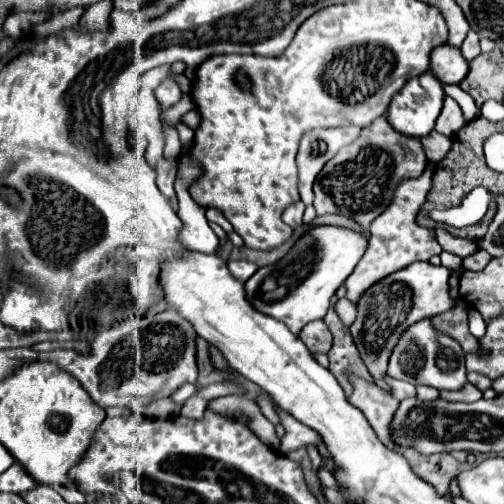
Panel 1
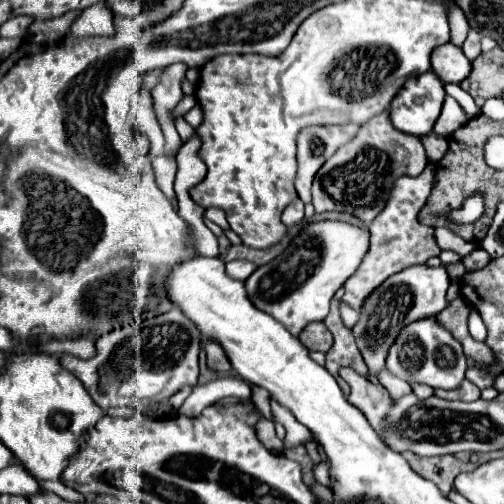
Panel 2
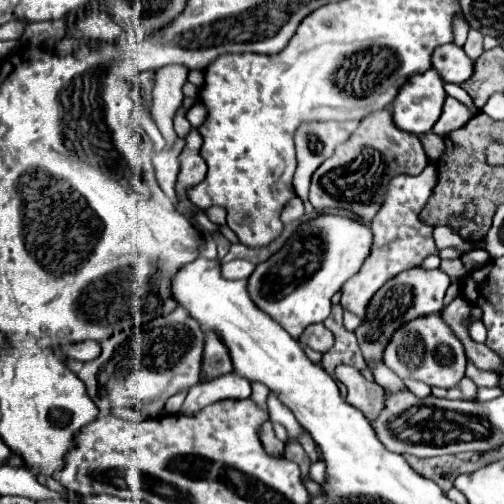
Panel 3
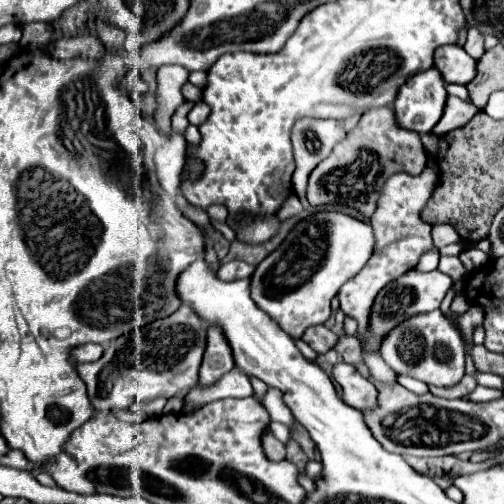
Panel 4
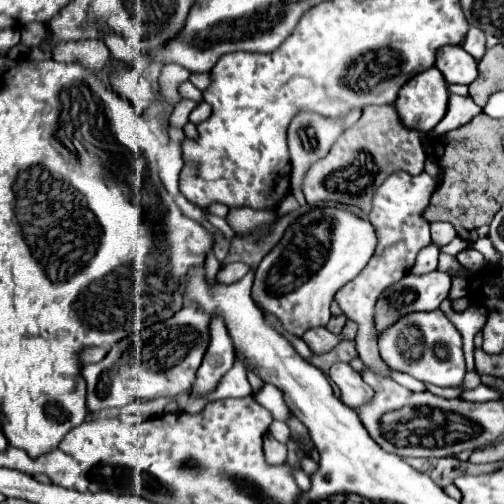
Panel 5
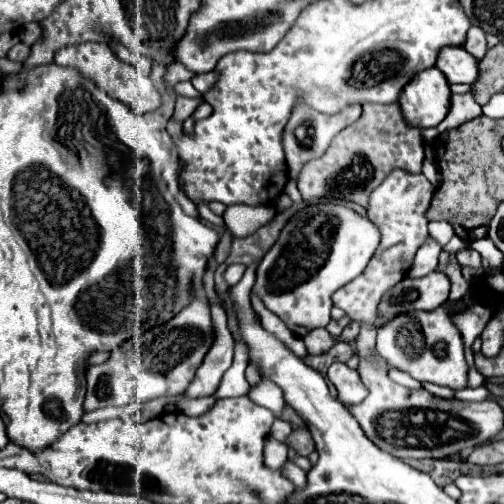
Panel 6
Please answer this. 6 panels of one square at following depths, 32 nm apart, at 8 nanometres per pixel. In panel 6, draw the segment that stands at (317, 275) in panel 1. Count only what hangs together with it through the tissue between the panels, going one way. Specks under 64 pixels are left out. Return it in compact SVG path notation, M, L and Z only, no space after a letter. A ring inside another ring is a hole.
M332 202L306 204L306 208L292 214L292 218L282 228L276 244L260 260L256 270L254 292L264 300L266 308L272 310L288 326L292 334L302 338L306 332L314 328L324 328L330 322L330 310L332 310L330 296L338 288L354 280L366 268L378 242L380 242L380 232L368 216L362 216L348 206L340 206Z

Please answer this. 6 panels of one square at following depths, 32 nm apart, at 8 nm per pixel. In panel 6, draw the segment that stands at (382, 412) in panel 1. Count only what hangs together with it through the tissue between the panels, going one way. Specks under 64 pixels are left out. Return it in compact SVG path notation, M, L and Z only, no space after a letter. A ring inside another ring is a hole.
M334 362L328 368L326 378L336 386L338 390L338 400L342 404L360 404L364 400L364 396L368 394L366 386L362 384L360 376L356 370L348 368L342 362Z

